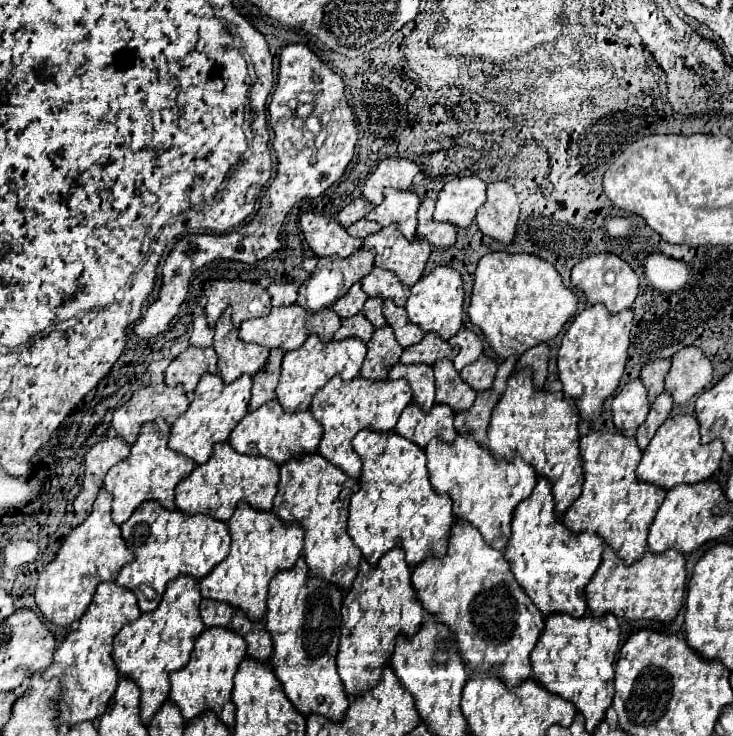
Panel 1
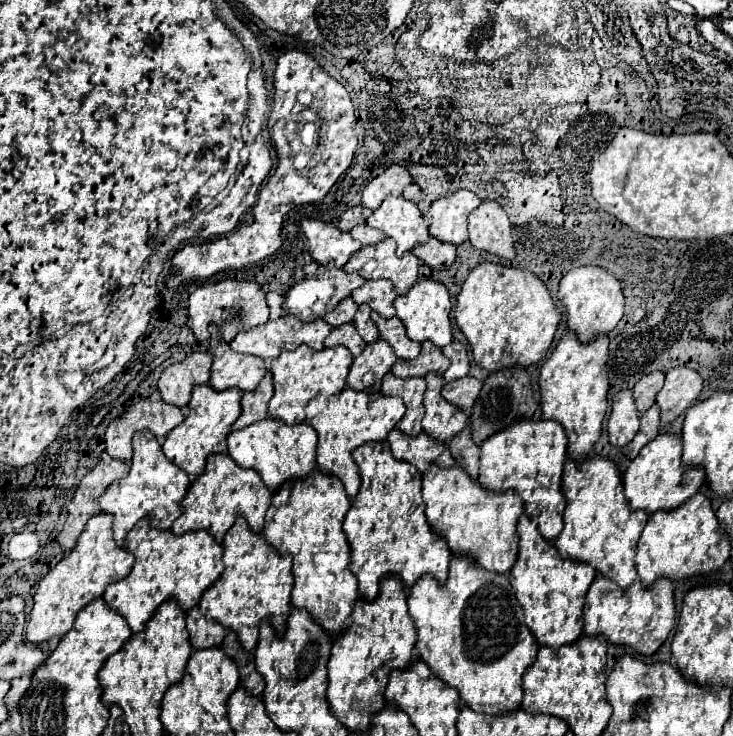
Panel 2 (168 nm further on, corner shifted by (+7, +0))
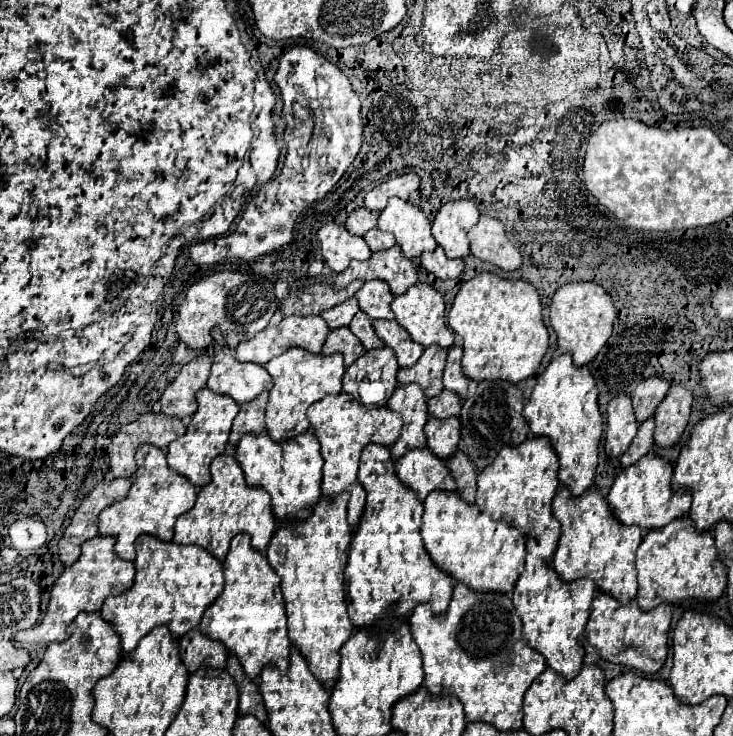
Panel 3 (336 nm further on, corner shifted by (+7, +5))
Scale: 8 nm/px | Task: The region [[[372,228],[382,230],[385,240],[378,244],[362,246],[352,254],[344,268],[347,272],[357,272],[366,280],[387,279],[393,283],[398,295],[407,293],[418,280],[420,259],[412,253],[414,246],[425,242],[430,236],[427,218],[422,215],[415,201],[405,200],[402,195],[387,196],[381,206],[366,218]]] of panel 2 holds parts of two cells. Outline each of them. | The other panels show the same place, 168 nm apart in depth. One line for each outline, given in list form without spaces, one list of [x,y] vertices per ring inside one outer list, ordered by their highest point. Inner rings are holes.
[[[402,195],[384,198],[381,206],[366,218],[366,223],[382,230],[386,237],[393,238],[400,255],[412,251],[414,246],[425,242],[430,236],[427,218],[415,201],[405,200]]]
[[[385,237],[385,240],[378,244],[362,246],[357,253],[351,255],[344,268],[347,272],[359,273],[366,280],[387,279],[393,283],[397,294],[402,295],[407,293],[418,280],[419,262],[420,259],[412,251],[400,255],[396,251],[396,242],[393,238]]]

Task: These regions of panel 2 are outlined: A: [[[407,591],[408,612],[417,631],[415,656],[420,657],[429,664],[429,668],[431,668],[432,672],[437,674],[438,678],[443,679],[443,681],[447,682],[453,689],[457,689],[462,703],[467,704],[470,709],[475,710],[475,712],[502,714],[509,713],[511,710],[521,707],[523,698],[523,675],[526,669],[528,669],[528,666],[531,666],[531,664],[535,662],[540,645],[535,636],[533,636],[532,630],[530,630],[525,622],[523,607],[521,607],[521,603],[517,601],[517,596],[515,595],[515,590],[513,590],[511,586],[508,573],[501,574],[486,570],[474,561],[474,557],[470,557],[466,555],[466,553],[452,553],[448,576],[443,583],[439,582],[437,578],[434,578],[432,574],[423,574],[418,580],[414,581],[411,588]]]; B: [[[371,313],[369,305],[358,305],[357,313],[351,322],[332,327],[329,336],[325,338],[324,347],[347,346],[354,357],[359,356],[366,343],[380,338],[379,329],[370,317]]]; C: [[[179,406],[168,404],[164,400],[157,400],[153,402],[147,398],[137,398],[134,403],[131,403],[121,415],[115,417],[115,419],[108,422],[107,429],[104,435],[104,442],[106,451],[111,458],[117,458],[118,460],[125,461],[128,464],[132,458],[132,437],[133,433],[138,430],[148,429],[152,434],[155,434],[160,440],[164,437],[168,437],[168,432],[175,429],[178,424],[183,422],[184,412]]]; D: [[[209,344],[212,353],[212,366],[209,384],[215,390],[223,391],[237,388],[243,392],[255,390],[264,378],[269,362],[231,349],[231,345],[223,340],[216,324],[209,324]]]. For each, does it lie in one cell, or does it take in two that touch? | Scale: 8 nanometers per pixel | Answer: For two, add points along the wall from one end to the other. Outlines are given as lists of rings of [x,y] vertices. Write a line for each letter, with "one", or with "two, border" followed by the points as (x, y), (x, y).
A: one
B: two, border (352, 320), (359, 336), (366, 342)
C: one
D: one

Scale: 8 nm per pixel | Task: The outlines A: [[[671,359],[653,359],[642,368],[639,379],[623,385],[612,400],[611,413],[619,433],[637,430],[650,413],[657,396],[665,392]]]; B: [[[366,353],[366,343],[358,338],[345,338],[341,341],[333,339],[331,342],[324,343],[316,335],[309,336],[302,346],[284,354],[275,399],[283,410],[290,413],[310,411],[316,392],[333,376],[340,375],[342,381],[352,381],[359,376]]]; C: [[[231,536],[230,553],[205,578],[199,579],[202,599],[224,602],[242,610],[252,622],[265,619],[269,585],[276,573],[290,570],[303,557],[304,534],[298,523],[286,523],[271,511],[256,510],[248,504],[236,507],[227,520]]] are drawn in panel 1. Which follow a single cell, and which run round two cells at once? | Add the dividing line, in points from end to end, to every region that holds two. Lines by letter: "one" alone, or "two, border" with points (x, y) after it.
A: two, border (639, 378), (645, 388), (647, 401), (651, 404)
B: one
C: one

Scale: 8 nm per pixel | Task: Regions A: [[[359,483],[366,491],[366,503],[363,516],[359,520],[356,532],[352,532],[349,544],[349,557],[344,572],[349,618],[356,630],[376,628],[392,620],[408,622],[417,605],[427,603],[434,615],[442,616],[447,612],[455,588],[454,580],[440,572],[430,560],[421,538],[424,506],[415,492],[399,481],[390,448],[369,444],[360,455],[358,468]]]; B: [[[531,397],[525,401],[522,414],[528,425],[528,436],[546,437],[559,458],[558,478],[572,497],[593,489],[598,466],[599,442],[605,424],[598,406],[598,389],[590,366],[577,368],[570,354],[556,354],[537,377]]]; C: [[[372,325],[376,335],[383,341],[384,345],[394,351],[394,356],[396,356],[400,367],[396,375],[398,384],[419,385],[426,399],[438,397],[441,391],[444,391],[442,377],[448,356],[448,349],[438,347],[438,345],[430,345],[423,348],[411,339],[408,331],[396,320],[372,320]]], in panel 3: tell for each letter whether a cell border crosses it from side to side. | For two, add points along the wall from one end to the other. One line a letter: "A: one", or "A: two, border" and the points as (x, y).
A: one
B: one
C: two, border (424, 348), (413, 364), (400, 368)

